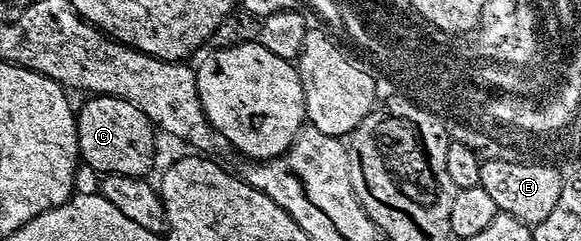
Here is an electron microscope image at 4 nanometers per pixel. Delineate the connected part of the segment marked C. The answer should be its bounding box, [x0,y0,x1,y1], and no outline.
[77,94,155,177]

